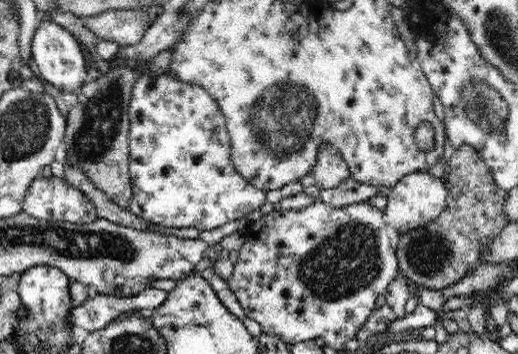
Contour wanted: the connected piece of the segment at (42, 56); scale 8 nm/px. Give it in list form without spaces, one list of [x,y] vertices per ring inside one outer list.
[[[50,17],[38,20],[31,42],[31,55],[40,70],[42,80],[56,86],[60,91],[76,93],[84,85],[89,68],[87,54],[82,52],[79,39]]]

